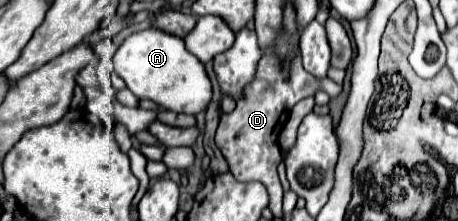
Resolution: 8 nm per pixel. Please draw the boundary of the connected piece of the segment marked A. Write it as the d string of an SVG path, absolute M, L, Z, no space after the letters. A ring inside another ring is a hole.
M151 27L145 31L131 33L129 37L119 35L115 43L101 41L95 51L99 55L101 65L105 65L105 51L115 51L113 67L137 99L153 99L163 109L175 113L189 113L189 115L197 115L205 111L207 105L211 103L213 85L205 71L205 65L197 61L193 55L189 55L189 51L185 51L185 41L181 37ZM121 39L125 41L121 43Z

